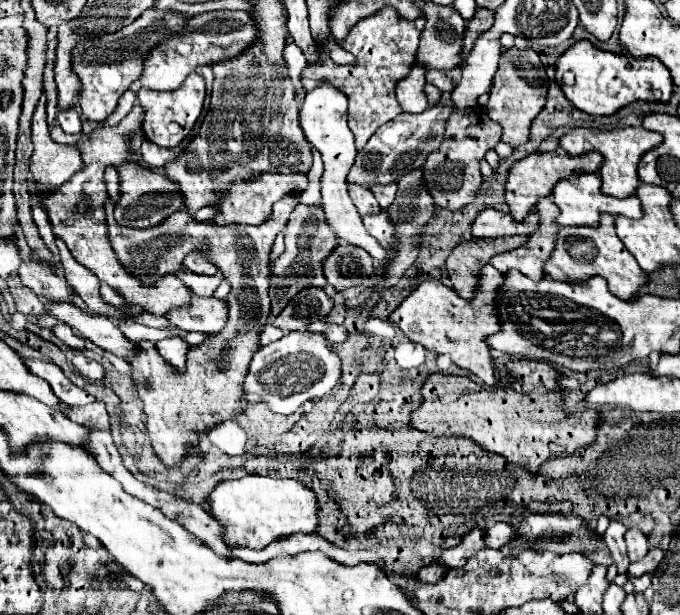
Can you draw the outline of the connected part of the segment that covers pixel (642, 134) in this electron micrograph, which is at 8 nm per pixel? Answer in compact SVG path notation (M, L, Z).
M624 127L616 131L588 131L588 129L574 129L560 139L560 147L568 155L584 155L588 151L600 151L604 155L604 167L600 169L602 175L602 193L612 195L616 199L624 199L636 193L640 187L638 179L638 163L644 153L658 147L664 137L656 131L648 131L644 127Z

